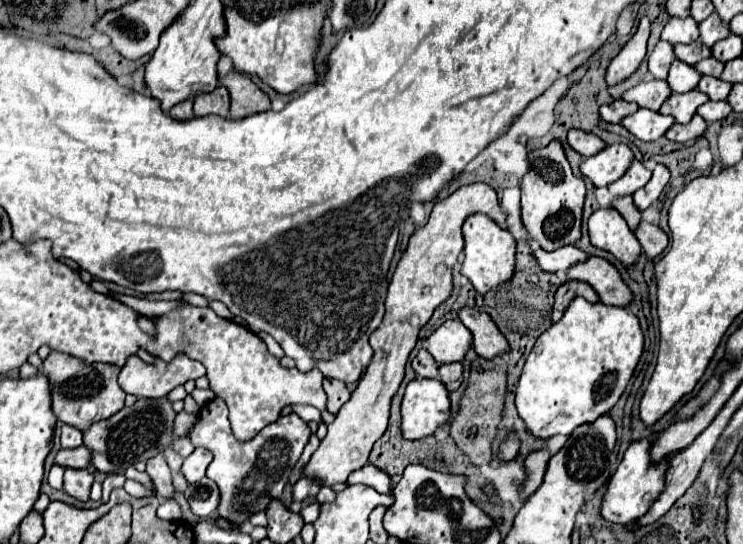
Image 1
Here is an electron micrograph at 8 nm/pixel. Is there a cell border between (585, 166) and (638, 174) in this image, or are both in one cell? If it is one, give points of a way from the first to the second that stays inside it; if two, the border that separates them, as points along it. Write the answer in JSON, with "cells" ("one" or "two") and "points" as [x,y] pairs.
{"cells":"two","points":[[608,187],[628,171],[633,158]]}

